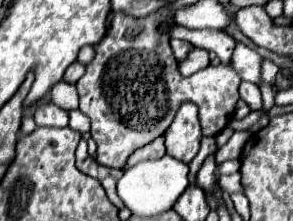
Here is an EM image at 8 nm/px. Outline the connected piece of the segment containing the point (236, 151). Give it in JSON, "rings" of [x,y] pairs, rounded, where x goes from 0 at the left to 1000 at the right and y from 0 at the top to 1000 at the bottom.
{"rings":[[[843,588],[805,593],[782,638],[737,692],[734,729],[741,751],[771,724],[816,719],[836,638],[843,643],[857,615],[860,606]]]}

